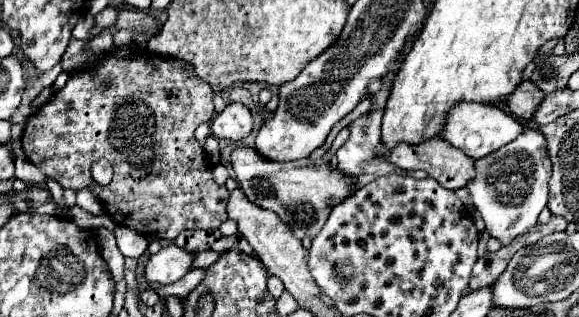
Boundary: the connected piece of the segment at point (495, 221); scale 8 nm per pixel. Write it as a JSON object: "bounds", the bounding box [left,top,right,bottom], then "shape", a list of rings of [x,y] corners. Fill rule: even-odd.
{"bounds":[466,129,552,245],"shape":[[[524,129],[518,139],[480,159],[476,169],[478,175],[466,189],[470,191],[472,203],[482,215],[490,237],[498,239],[502,245],[508,245],[518,235],[534,227],[540,211],[546,207],[548,179],[552,175],[546,139],[538,129]]]}

